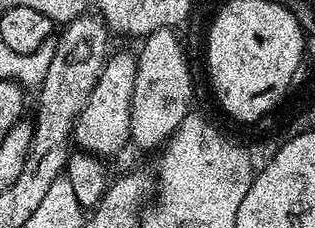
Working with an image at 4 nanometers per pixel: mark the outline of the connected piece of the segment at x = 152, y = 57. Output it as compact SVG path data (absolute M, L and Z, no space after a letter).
M171 28L159 29L148 37L143 38L144 45L136 57L136 82L132 96L132 110L130 111L130 138L131 144L140 149L159 150L175 134L176 128L186 119L192 105L192 73L188 70L188 57L180 46L180 41L175 37Z

